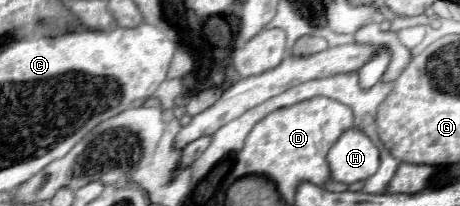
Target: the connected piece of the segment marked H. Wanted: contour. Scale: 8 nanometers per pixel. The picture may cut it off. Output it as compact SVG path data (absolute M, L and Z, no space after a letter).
M349 129L329 149L327 163L333 181L351 185L365 181L379 169L379 149L363 131Z

